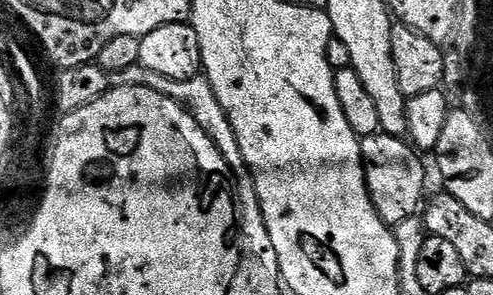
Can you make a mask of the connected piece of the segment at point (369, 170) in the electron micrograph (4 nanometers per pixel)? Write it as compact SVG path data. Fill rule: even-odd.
M380 132L361 138L365 182L375 203L375 211L379 211L379 215L390 227L396 227L409 216L417 215L422 208L426 193L425 165L421 162L421 157L422 154L408 140L392 137L389 133Z

